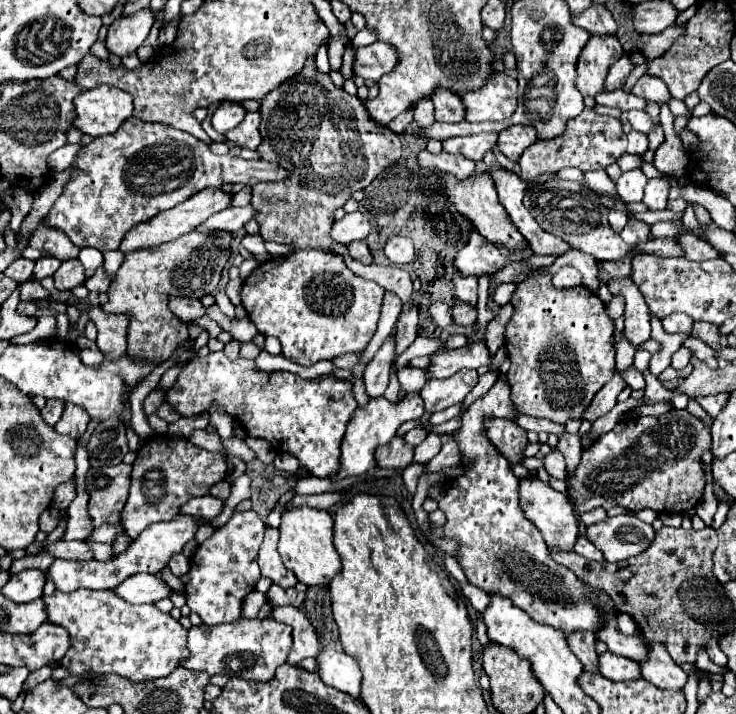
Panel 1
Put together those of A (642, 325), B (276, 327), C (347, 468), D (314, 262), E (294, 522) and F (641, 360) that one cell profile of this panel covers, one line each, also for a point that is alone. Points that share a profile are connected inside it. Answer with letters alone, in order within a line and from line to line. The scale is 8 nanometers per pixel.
A
B D
C
E
F

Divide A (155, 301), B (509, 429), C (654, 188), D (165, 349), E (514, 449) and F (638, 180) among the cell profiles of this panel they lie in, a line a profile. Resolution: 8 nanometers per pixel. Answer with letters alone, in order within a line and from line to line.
A D
B E
C
F

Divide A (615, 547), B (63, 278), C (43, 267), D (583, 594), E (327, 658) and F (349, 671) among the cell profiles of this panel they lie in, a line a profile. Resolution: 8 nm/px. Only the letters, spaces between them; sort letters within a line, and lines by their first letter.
A
B
C
D
E F

